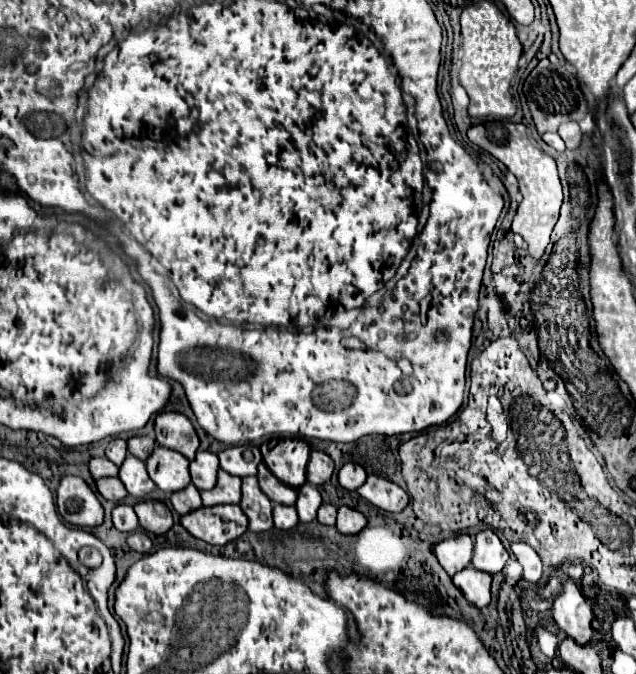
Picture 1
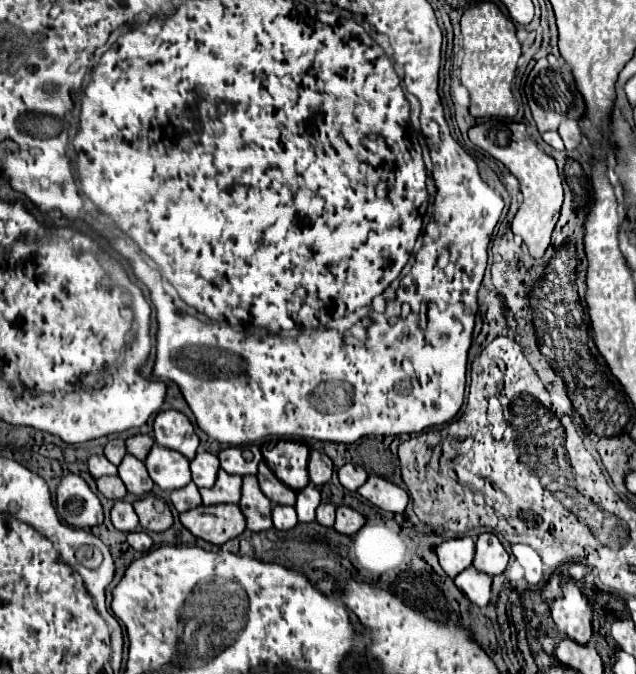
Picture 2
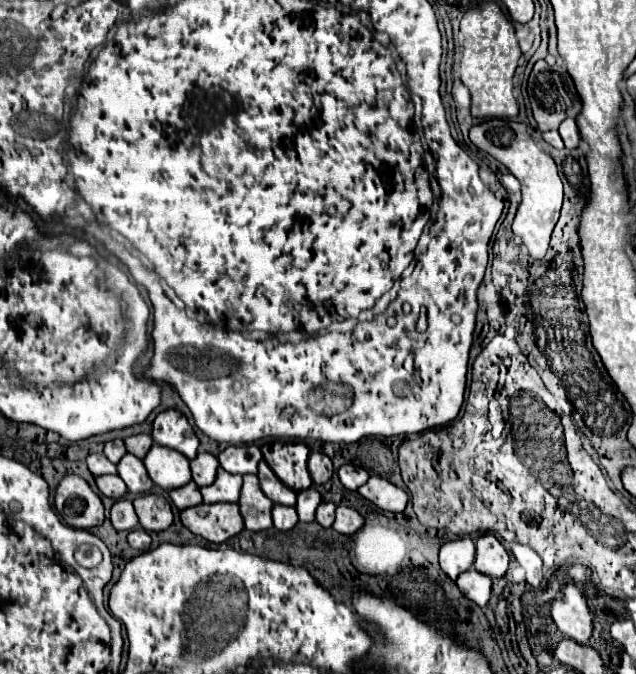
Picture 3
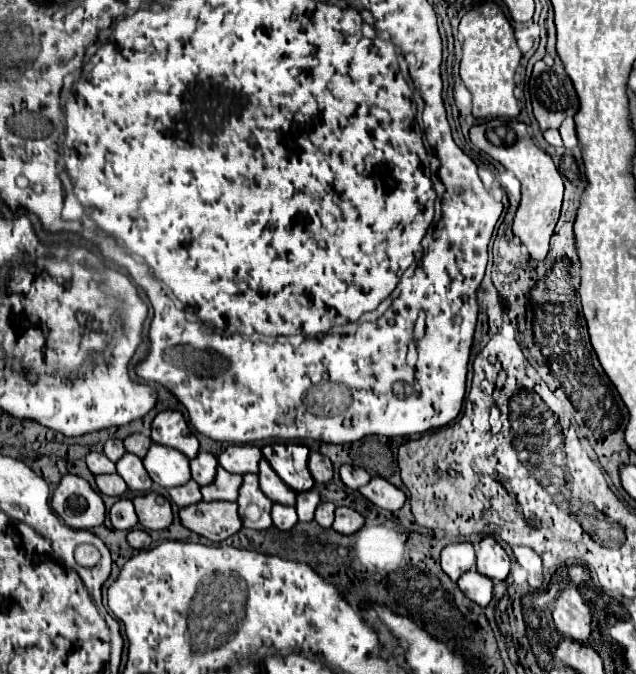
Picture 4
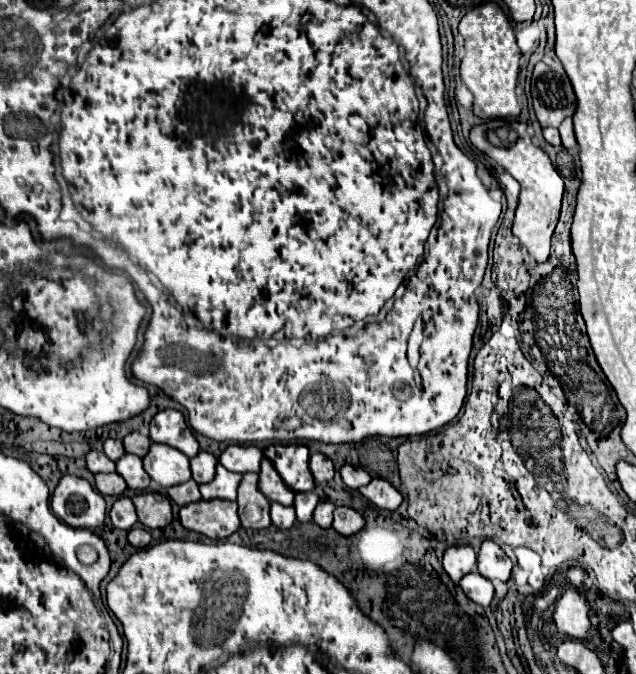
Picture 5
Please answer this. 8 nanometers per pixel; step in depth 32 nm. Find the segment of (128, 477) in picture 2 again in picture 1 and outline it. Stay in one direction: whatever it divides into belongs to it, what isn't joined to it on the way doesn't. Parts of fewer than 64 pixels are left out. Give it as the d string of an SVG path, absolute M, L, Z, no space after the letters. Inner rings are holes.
M128 454L120 466L120 480L126 486L128 494L132 494L136 498L144 498L154 490L154 482L150 480L150 476L146 472L146 464L142 460L134 458L132 454Z

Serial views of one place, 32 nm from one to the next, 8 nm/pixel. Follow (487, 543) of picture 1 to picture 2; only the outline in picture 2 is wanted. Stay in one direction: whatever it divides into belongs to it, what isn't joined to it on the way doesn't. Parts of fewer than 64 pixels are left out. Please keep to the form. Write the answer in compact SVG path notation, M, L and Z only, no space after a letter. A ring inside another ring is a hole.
M480 534L476 540L476 554L472 566L484 574L498 576L508 566L508 552L504 550L502 542L494 534Z

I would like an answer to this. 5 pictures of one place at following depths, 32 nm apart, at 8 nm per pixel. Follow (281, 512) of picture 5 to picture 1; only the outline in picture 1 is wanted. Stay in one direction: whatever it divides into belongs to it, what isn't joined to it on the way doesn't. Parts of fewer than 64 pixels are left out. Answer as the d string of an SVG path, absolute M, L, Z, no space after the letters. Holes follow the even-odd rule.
M274 504L274 526L278 530L290 530L298 524L298 514L294 506L282 506Z

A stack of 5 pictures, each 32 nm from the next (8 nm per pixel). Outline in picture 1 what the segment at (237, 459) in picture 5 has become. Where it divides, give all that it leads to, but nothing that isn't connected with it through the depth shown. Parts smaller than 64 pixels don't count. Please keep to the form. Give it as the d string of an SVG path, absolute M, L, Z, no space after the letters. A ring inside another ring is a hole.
M246 444L246 446L232 446L218 454L220 468L234 474L234 476L254 476L256 466L262 462L262 454L258 446Z

